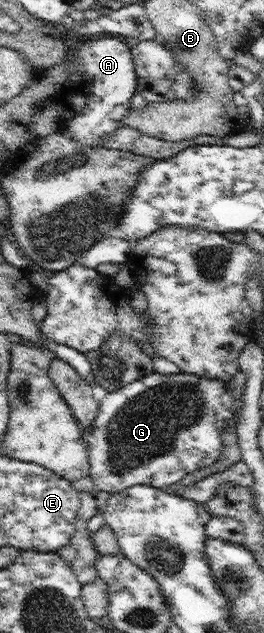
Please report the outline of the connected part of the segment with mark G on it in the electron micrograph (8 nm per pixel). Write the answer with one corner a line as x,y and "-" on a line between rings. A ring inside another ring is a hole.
154,371
142,379
131,381
127,385
123,385
119,390
108,392
102,399
99,406
99,412
97,413
96,420
89,429
82,432
83,438
88,444
88,459
90,462
90,476
94,480
93,486
98,490
107,492
109,494
115,494
121,492
130,486
136,484
149,484
158,489
166,489
169,485
179,482
184,476
187,476
190,472
195,472
200,468
211,467
217,464
221,453
223,452
223,443
221,435
224,431
225,425
237,426
242,415
242,406
244,400
242,398
235,398
228,388
227,384
223,384
221,380
214,378
211,380
205,376
199,376
198,374
187,373
179,371
177,374
159,374

